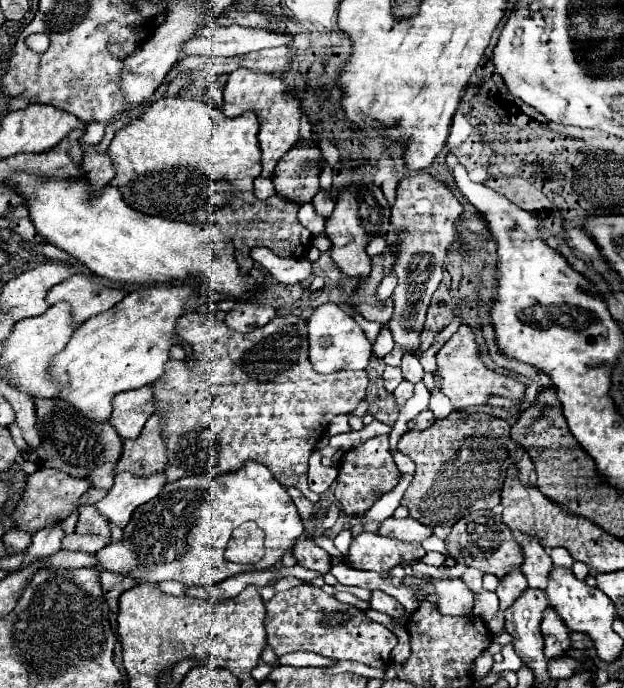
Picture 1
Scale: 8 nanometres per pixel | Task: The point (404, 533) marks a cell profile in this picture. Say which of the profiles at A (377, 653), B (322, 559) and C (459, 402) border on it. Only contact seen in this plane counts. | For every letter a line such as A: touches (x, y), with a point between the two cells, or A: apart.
A: apart
B: apart
C: apart

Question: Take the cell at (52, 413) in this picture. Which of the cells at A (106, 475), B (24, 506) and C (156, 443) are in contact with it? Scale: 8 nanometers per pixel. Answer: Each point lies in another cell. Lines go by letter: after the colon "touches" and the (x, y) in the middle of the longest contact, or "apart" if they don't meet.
A: touches (99, 465)
B: touches (64, 472)
C: touches (122, 451)

